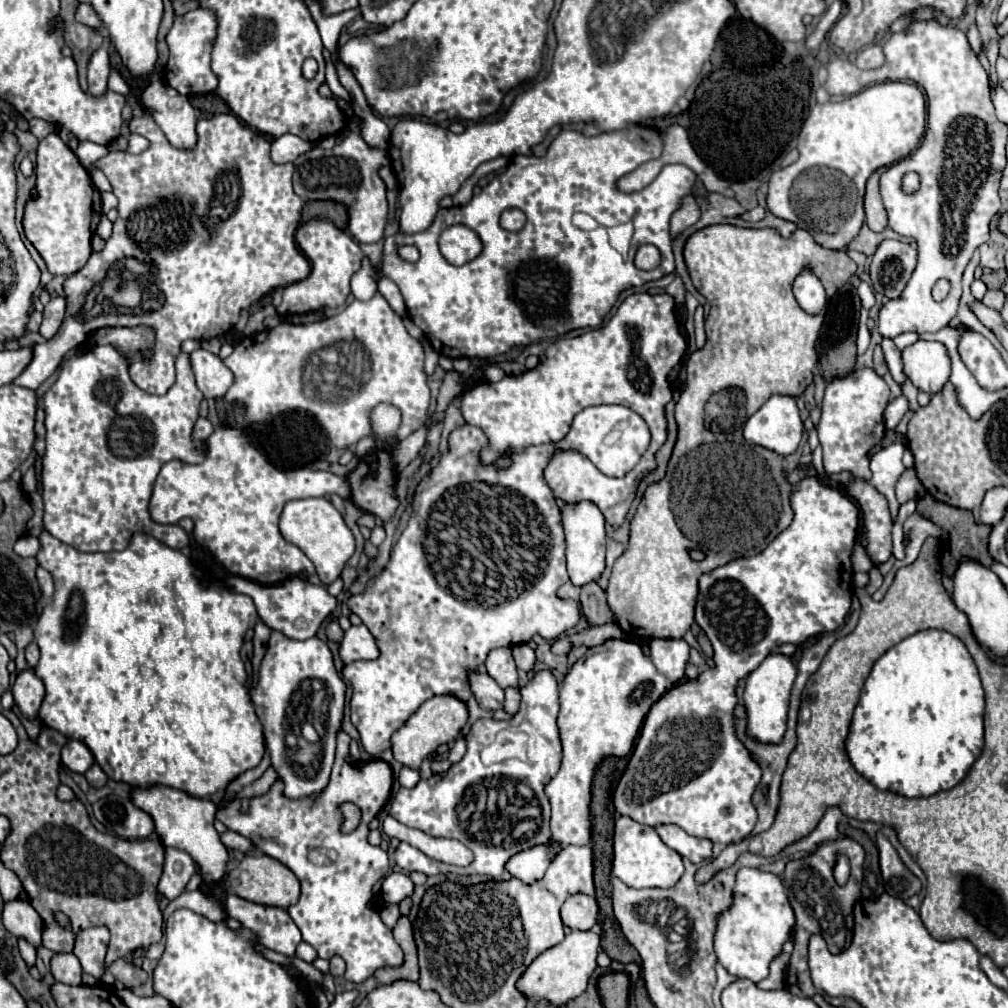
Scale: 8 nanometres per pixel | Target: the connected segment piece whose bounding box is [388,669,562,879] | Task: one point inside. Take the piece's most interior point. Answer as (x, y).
(517, 821)

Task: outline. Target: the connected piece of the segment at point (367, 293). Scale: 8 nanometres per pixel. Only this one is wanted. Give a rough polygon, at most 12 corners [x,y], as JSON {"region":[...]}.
{"region":[[368,259],[354,273],[350,289],[362,301],[377,292],[376,273]]}

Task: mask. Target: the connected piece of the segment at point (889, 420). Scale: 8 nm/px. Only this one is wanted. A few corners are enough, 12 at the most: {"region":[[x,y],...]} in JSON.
{"region":[[904,395],[884,411],[886,427],[896,429],[908,411]]}

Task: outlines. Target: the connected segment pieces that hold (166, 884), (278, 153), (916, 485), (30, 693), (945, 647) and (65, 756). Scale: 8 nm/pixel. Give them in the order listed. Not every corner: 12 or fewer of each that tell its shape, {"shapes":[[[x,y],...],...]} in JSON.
{"shapes":[[[166,847],[158,891],[184,893],[196,863],[186,851]],[[282,135],[272,143],[272,161],[290,163],[314,145]],[[906,469],[896,485],[896,499],[906,503],[926,493],[914,469]],[[32,669],[16,677],[12,695],[24,717],[38,719],[44,685]],[[958,637],[874,663],[846,737],[902,797],[948,791],[982,747],[984,689]],[[68,739],[62,763],[86,773],[94,755],[82,741]]]}

